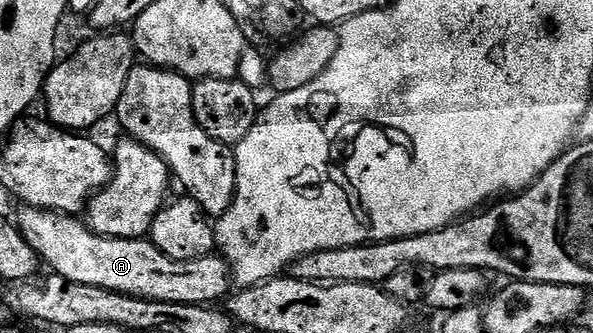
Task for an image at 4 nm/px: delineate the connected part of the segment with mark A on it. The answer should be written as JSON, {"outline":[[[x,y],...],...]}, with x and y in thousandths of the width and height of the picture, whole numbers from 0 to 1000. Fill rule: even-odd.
{"outline":[[[37,616],[32,631],[27,673],[37,715],[76,793],[79,784],[86,796],[83,805],[89,817],[108,838],[121,838],[125,850],[148,850],[155,862],[175,862],[182,874],[241,892],[251,904],[312,916],[359,919],[390,877],[388,793],[373,766],[315,784],[290,778],[251,718],[172,712],[143,661],[116,640],[89,640],[52,616]]]}

